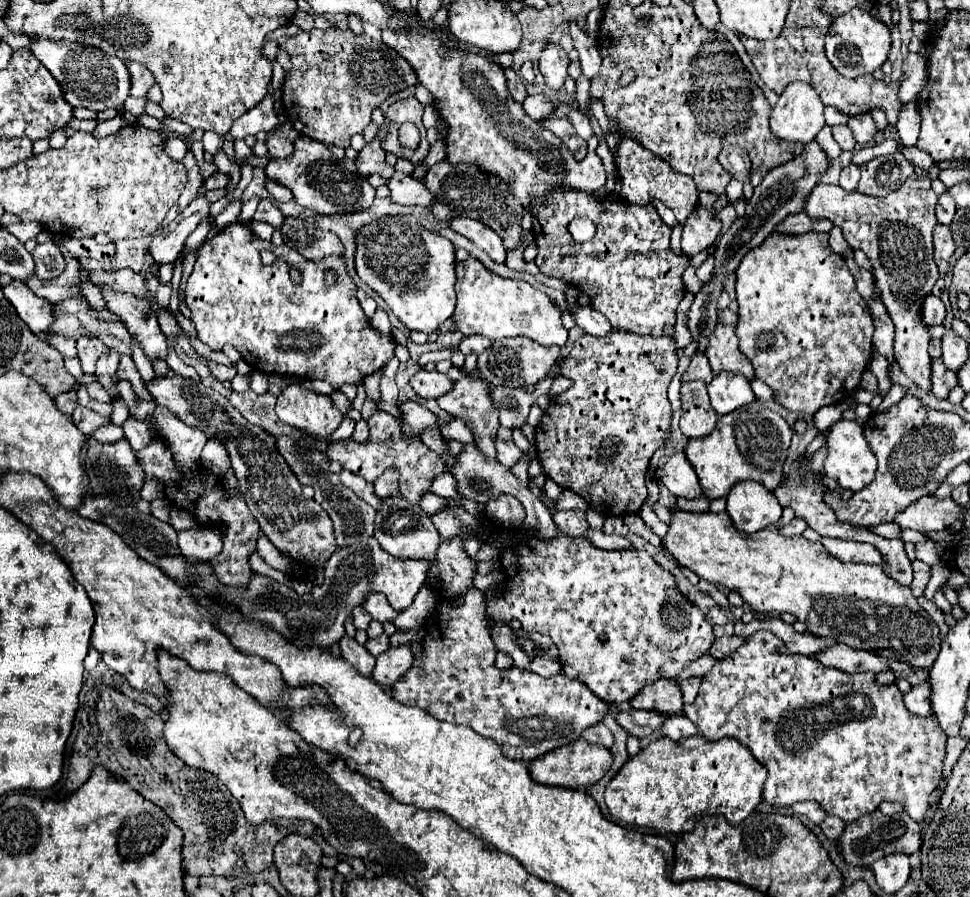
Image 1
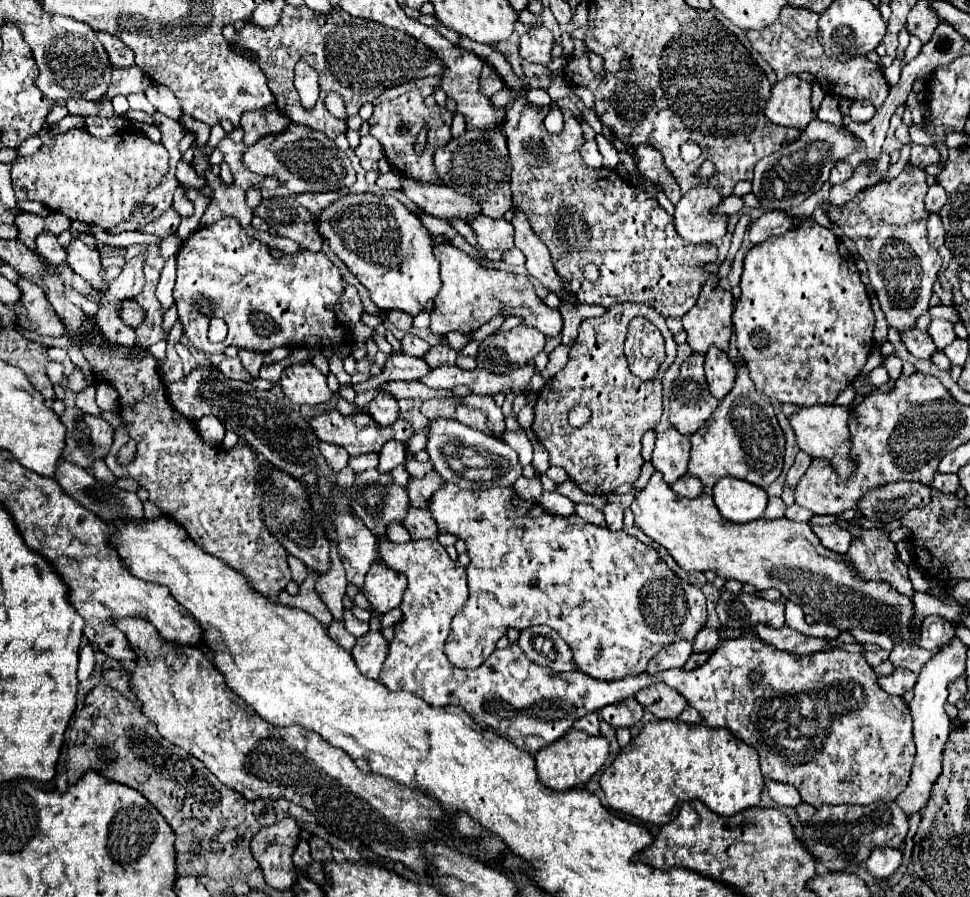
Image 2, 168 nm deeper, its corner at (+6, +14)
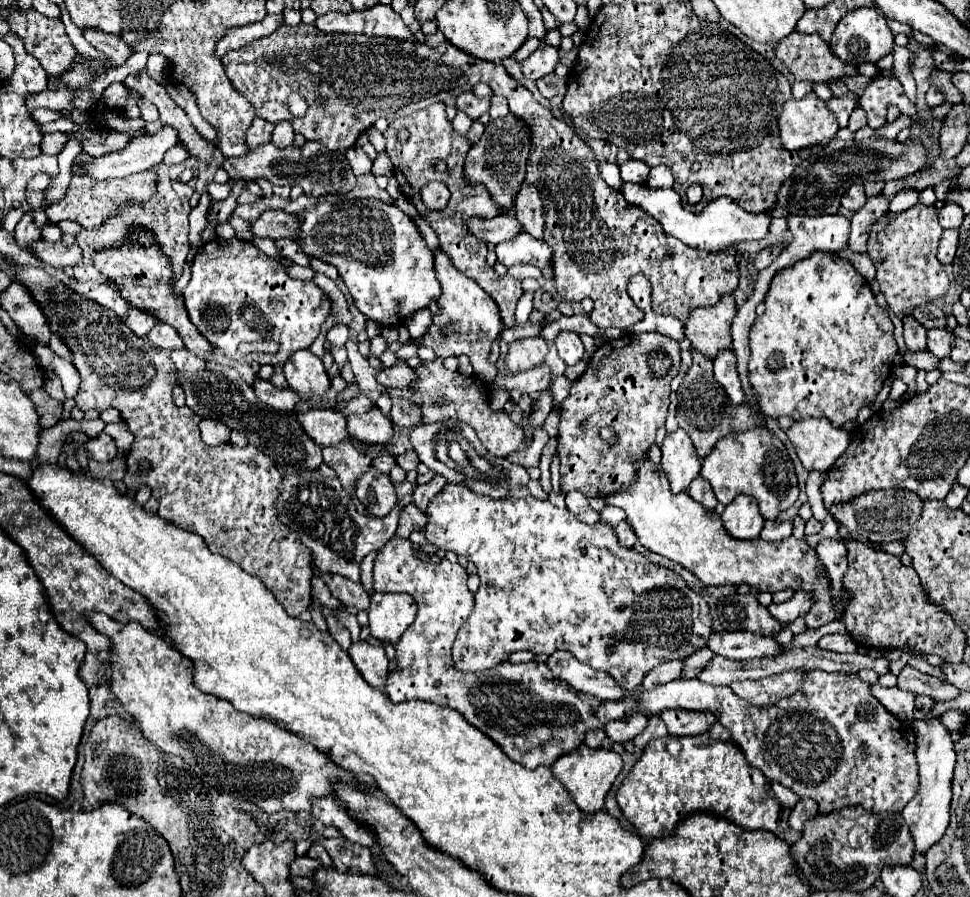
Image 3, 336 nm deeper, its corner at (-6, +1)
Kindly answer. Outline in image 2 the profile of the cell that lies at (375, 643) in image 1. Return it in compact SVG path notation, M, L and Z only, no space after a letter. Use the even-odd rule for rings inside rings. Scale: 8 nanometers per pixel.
M346 613L344 615L344 625L346 625L346 629L354 635L354 637L362 637L370 627L368 627L368 623L364 623L364 621L358 621L352 613Z

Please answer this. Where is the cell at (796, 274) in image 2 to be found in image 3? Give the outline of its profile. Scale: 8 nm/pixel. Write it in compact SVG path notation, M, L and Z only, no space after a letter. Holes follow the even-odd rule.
M814 252L810 254L808 258L804 258L802 262L798 262L798 266L790 266L790 270L782 270L782 274L776 274L772 284L770 284L770 290L766 294L766 312L762 316L756 318L752 330L750 330L750 362L748 362L748 380L754 388L754 394L758 398L758 406L762 410L764 416L768 418L778 418L778 416L788 416L792 420L804 420L804 418L828 418L832 422L832 426L840 428L842 424L850 422L850 420L856 420L858 416L858 410L864 408L864 406L870 406L874 402L874 398L878 396L884 380L890 376L892 372L892 362L894 362L894 356L898 354L898 344L892 336L894 332L894 326L892 326L892 320L888 316L886 310L882 310L876 300L874 300L874 294L868 286L868 282L854 270L852 264L848 264L846 260L842 258L832 258L832 254L828 252Z

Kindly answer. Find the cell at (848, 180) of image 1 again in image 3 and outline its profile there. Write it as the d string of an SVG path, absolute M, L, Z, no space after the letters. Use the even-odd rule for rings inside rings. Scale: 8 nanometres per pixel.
M854 184L846 190L846 194L842 196L842 206L850 212L856 212L860 210L862 206L866 204L866 194L864 194L864 186L860 184Z

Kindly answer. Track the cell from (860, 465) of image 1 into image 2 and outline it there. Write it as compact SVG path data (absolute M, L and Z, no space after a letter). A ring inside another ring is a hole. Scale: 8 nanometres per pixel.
M814 405L814 407L802 407L796 415L790 417L790 423L794 427L794 433L798 437L798 447L808 453L812 459L824 459L832 465L832 469L844 477L850 479L856 473L856 461L850 453L850 431L848 431L848 409L838 405Z

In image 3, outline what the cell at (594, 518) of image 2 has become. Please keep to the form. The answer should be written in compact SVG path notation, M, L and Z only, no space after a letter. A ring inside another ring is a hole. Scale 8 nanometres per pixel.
M570 492L566 494L566 508L576 514L576 518L580 522L586 522L586 524L596 524L600 522L600 516L596 510L590 508L588 504L588 498L582 494L582 492Z

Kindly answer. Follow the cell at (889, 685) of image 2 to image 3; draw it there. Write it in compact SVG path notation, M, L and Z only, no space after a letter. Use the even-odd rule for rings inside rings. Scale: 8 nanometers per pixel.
M872 684L870 692L898 720L902 720L902 722L912 722L914 720L912 712L914 712L914 696L916 694L904 692L900 688L882 688L880 684Z

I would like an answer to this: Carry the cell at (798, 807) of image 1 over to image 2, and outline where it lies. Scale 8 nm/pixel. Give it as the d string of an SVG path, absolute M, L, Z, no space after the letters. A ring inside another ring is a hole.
M766 781L768 793L770 797L778 803L778 805L788 805L788 807L796 807L802 803L802 797L798 793L798 789L794 789L794 785L786 785L786 783L776 783L776 781Z

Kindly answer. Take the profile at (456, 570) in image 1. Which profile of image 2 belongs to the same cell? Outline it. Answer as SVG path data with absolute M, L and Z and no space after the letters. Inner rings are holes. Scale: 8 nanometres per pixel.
M410 507L410 517L406 517L406 525L404 527L408 529L408 533L410 533L410 537L414 541L418 541L418 539L436 541L438 535L440 535L438 525L432 519L428 509L414 509L414 507Z

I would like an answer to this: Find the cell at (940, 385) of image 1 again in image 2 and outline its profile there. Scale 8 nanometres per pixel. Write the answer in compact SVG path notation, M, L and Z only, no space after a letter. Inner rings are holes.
M918 327L910 329L908 333L902 333L900 337L902 337L906 349L908 349L916 359L930 361L932 355L934 355L934 351L938 351L936 345L934 345L934 341L932 341L932 337L930 337L928 333L920 331Z

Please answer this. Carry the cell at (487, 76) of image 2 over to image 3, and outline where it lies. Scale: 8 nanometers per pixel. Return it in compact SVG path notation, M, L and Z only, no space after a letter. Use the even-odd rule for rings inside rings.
M462 92L456 98L456 108L464 114L468 114L472 120L478 120L480 116L488 114L490 108L490 98L478 98L472 92Z

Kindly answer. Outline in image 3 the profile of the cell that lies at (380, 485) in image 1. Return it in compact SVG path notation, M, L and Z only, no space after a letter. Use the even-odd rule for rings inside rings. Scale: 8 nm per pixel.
M408 450L408 452L404 452L404 454L400 454L400 456L396 458L396 464L398 464L402 470L410 472L410 470L416 470L416 466L420 464L420 460L418 460L418 454L416 454L414 450Z

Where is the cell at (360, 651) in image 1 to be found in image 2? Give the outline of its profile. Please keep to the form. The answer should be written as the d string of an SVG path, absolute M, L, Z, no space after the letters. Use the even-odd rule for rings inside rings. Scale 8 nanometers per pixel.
M332 621L332 625L328 627L328 635L330 635L342 649L346 649L346 651L352 651L352 647L354 647L354 643L356 643L356 637L350 635L350 633L346 631L344 623L340 623L340 621Z

